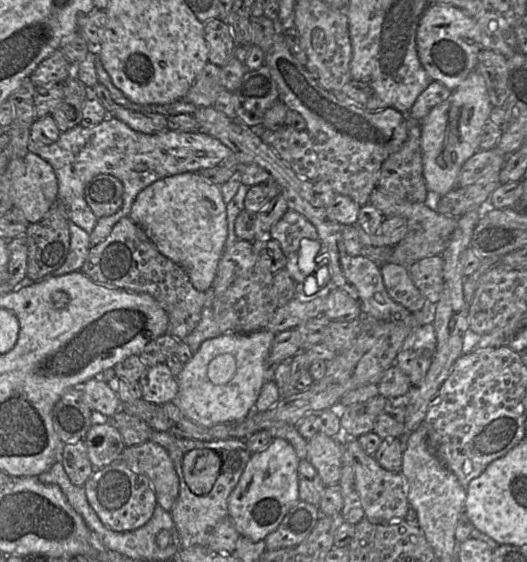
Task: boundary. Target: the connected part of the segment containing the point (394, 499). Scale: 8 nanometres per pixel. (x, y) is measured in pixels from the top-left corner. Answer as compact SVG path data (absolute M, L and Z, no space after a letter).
M357 438L345 439L355 474L355 486L364 511L364 517L373 524L385 524L405 519L410 508L407 498L406 481L400 473L383 469L376 459L364 452Z

